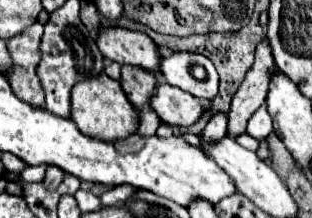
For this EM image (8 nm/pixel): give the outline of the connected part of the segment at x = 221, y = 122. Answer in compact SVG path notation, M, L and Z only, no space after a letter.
M221 114L213 116L201 136L203 136L203 142L209 142L209 144L225 138L227 136L227 118L221 116Z

